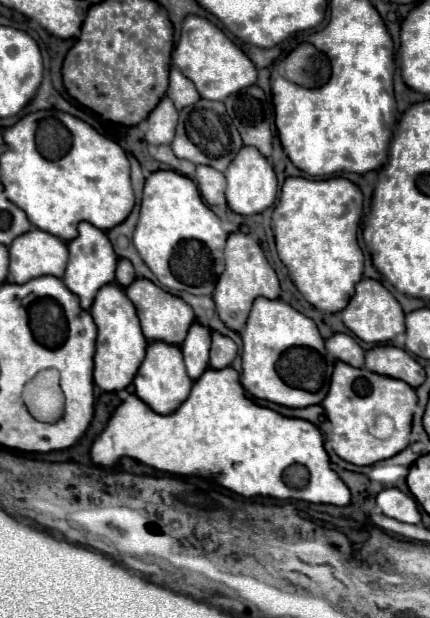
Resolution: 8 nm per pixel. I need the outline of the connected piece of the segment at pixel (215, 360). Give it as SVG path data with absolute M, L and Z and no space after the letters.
M212 332L212 350L210 350L210 368L212 370L222 370L232 364L236 358L238 346L228 338L218 332Z

